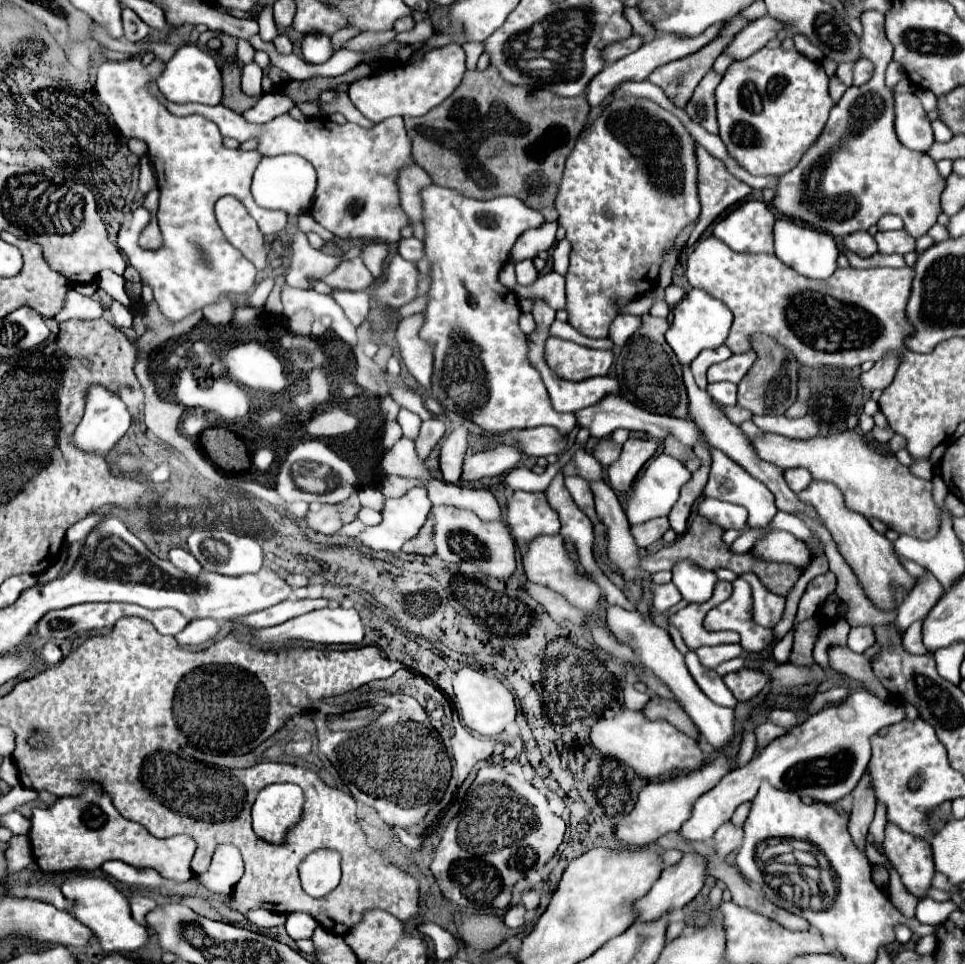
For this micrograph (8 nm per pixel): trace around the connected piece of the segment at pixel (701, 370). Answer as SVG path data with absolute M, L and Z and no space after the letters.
M721 345L718 348L705 349L691 362L691 372L695 376L695 382L701 390L707 390L707 378L705 378L705 372L711 364L717 364L722 362L725 358L729 358L732 352L725 345Z

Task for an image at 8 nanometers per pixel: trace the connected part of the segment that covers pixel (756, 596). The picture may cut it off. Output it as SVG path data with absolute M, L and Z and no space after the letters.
M752 573L741 575L751 586L753 592L753 622L763 628L775 628L775 624L783 618L785 612L785 598L771 594L767 588L763 588L758 577Z

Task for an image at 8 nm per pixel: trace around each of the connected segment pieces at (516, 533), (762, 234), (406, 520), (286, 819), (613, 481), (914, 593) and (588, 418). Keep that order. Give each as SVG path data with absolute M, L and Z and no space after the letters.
M511 492L507 500L507 524L517 542L517 548L539 536L557 534L561 524L557 512L549 506L543 492Z
M761 200L743 202L713 228L713 236L735 252L773 252L773 212Z
M411 488L405 496L401 498L387 498L387 502L383 502L383 510L381 510L381 524L367 528L365 532L361 532L359 536L353 538L353 542L361 548L373 550L373 552L399 552L401 546L411 540L419 528L425 524L427 514L429 514L431 502L425 496L425 488Z
M295 784L265 786L253 804L253 830L272 844L283 842L287 828L301 816L303 790Z
M629 438L623 444L621 456L615 460L613 466L607 468L609 484L615 492L629 492L633 486L635 476L643 468L643 464L655 454L657 444L655 440L639 440L639 438Z
M925 572L925 576L917 578L913 590L905 598L905 602L897 608L899 610L897 628L903 632L911 622L923 620L927 612L933 608L933 604L941 598L941 594L943 594L941 582L931 572Z
M607 396L607 398L601 400L599 404L575 412L575 418L577 418L577 426L579 426L579 428L587 428L589 434L595 436L595 438L607 438L613 430L625 428L625 430L649 432L649 434L655 436L655 438L665 438L665 436L673 434L673 436L677 436L681 442L691 444L691 446L697 442L697 428L695 428L695 424L693 424L691 420L681 420L681 418L673 418L673 416L653 414L653 412L647 412L645 408L639 408L639 406L635 406L635 404L625 402L625 400L619 398L619 396Z

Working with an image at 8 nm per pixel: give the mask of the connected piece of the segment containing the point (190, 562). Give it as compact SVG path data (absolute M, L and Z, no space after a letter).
M171 548L169 550L169 558L171 560L179 560L179 568L181 570L199 570L201 572L201 564L193 558L193 554L185 548Z

